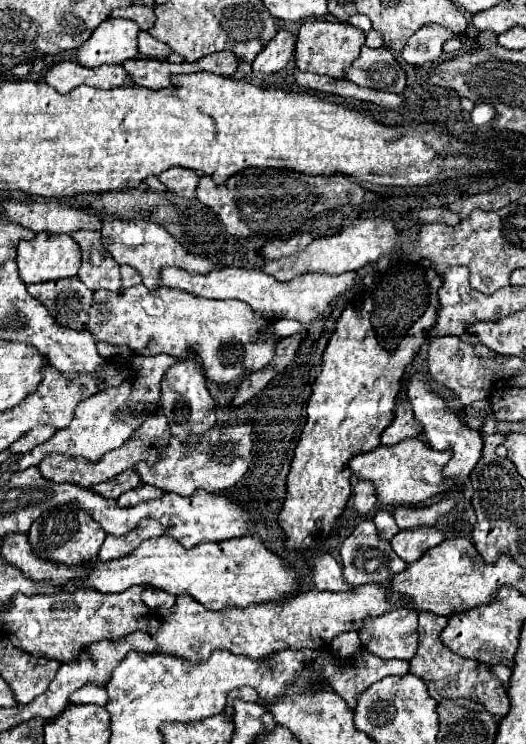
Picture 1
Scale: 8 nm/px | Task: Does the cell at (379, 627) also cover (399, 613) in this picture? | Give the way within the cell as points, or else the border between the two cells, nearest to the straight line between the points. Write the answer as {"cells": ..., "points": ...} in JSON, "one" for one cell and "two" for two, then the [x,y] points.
{"cells":"one","points":[[389,619]]}

